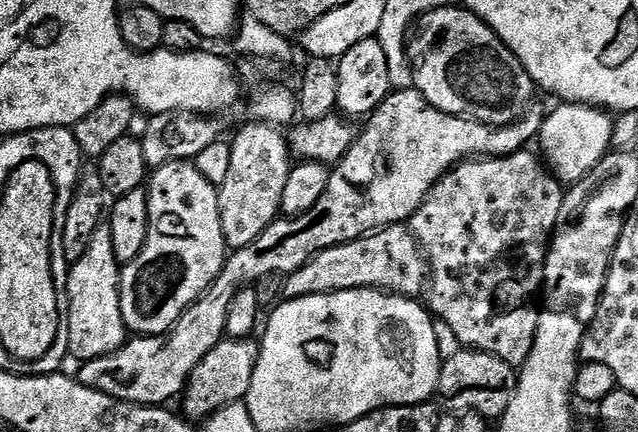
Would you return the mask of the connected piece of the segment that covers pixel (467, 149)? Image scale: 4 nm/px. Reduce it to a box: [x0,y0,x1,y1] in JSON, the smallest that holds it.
[76,89,548,407]

